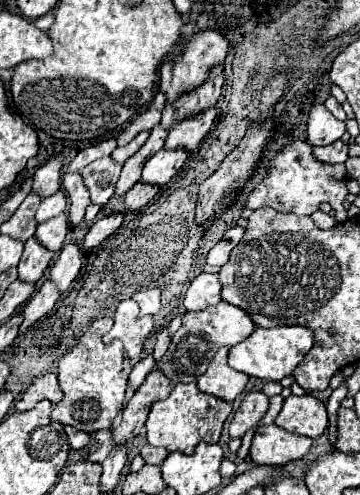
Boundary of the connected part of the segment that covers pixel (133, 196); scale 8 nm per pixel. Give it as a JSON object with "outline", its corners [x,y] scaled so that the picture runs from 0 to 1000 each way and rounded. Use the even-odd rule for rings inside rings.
{"outline":[[[386,366],[386,370],[375,370],[369,382],[353,386],[353,394],[347,394],[347,418],[358,426],[381,426],[381,422],[403,418],[414,406],[425,406],[436,386],[442,386],[436,374],[408,374],[408,370]]]}

